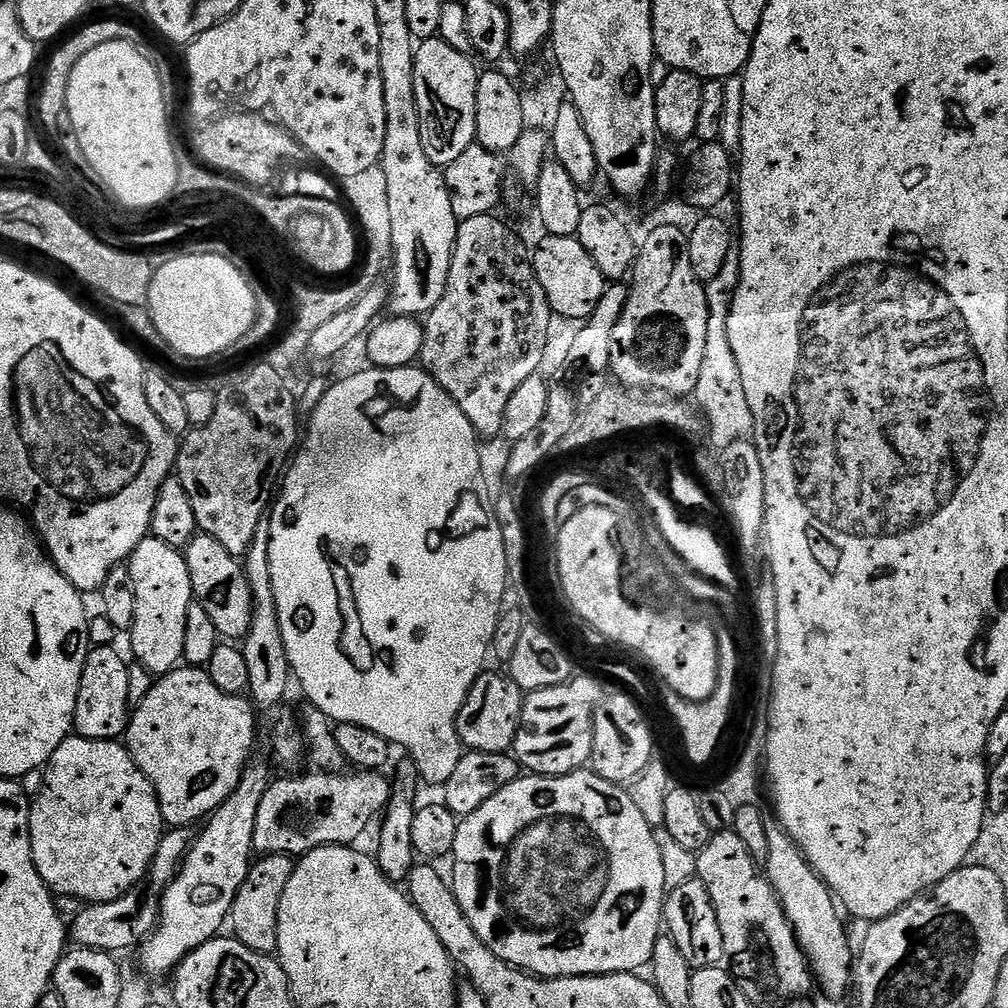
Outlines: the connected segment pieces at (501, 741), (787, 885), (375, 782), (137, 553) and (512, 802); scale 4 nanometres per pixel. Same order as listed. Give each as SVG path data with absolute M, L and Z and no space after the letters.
M488 670L477 676L456 719L463 747L478 752L508 752L516 743L525 695L507 675Z
M774 814L764 818L767 858L764 873L771 882L776 896L783 906L787 920L796 935L796 941L807 957L813 979L827 999L843 999L852 984L854 972L854 948L851 948L846 930L840 918L837 901L819 875L809 866L800 848L785 832L781 820Z
M309 770L305 776L288 776L285 780L273 779L269 783L266 794L262 798L262 806L258 806L258 818L254 822L253 849L257 853L272 856L274 853L299 858L315 848L325 848L331 844L351 845L368 828L372 819L383 813L392 797L392 785L389 777L380 772L364 772L363 774L337 774Z
M155 538L143 540L127 561L134 578L134 626L130 633L135 659L147 672L172 671L184 659L186 646L186 612L194 602L188 561L177 549Z
M591 770L571 772L565 776L538 776L524 774L510 786L503 788L490 802L478 806L474 814L460 820L460 829L452 847L451 859L458 863L450 872L450 883L462 906L462 914L470 922L474 934L502 962L511 964L522 972L541 978L557 976L609 976L630 972L639 973L647 969L652 962L654 942L662 935L664 919L664 902L666 899L665 871L662 866L662 852L654 840L653 828L638 811L638 806L630 802L627 791L619 784L606 782L606 778L596 775Z

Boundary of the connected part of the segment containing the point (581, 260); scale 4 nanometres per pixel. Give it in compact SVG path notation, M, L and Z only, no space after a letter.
M545 235L543 239L544 241L534 248L531 258L538 282L542 282L542 290L546 290L548 305L557 316L586 321L594 314L595 307L602 301L606 289L602 270L594 266L594 258L586 254L586 246L582 246L582 242L575 236Z

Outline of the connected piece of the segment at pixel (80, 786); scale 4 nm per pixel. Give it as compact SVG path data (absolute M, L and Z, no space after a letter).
M75 734L67 736L54 750L43 769L44 785L31 801L30 846L38 874L57 897L73 896L85 905L114 902L137 887L147 877L148 869L166 825L160 799L154 786L142 774L123 743L114 740L91 740Z

